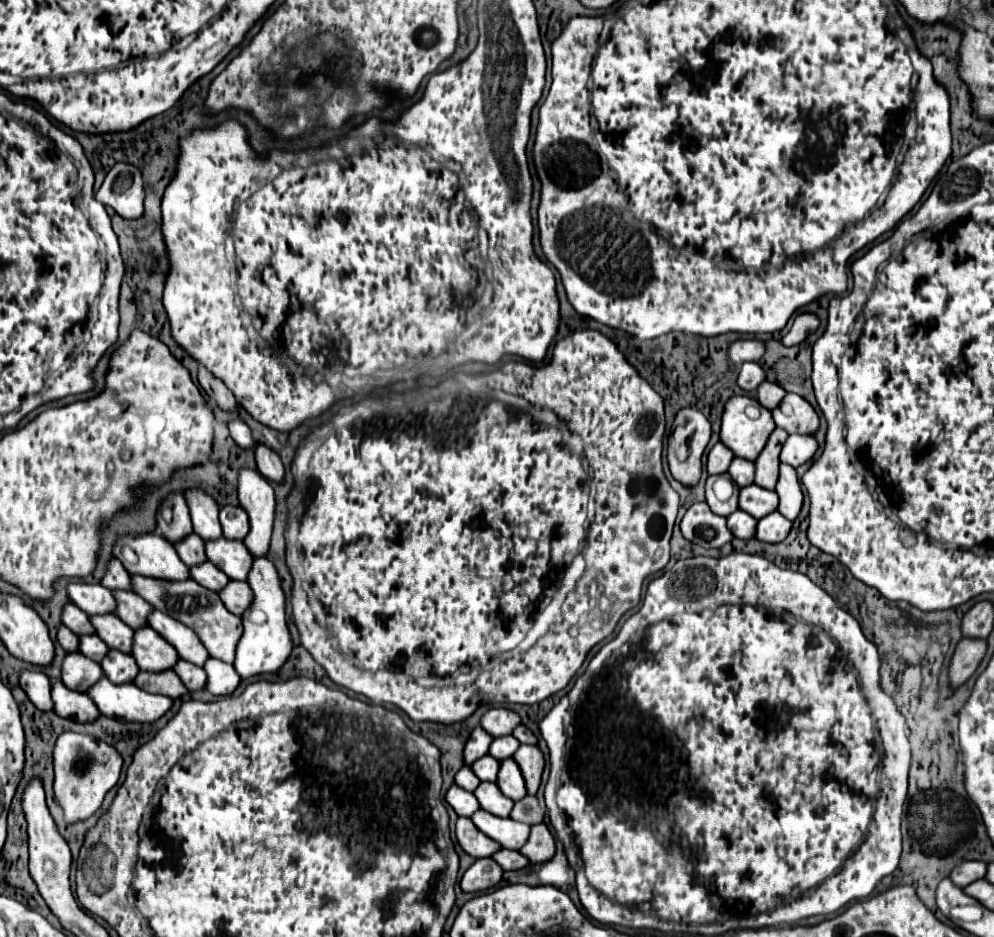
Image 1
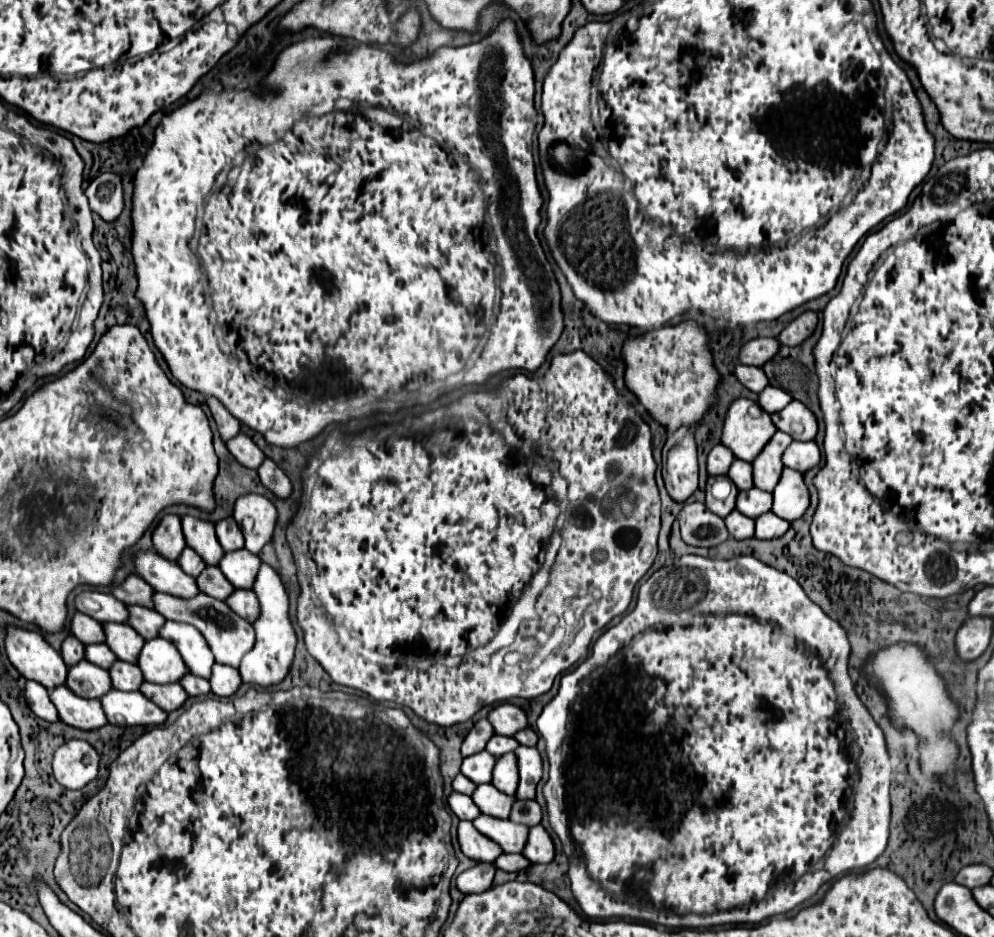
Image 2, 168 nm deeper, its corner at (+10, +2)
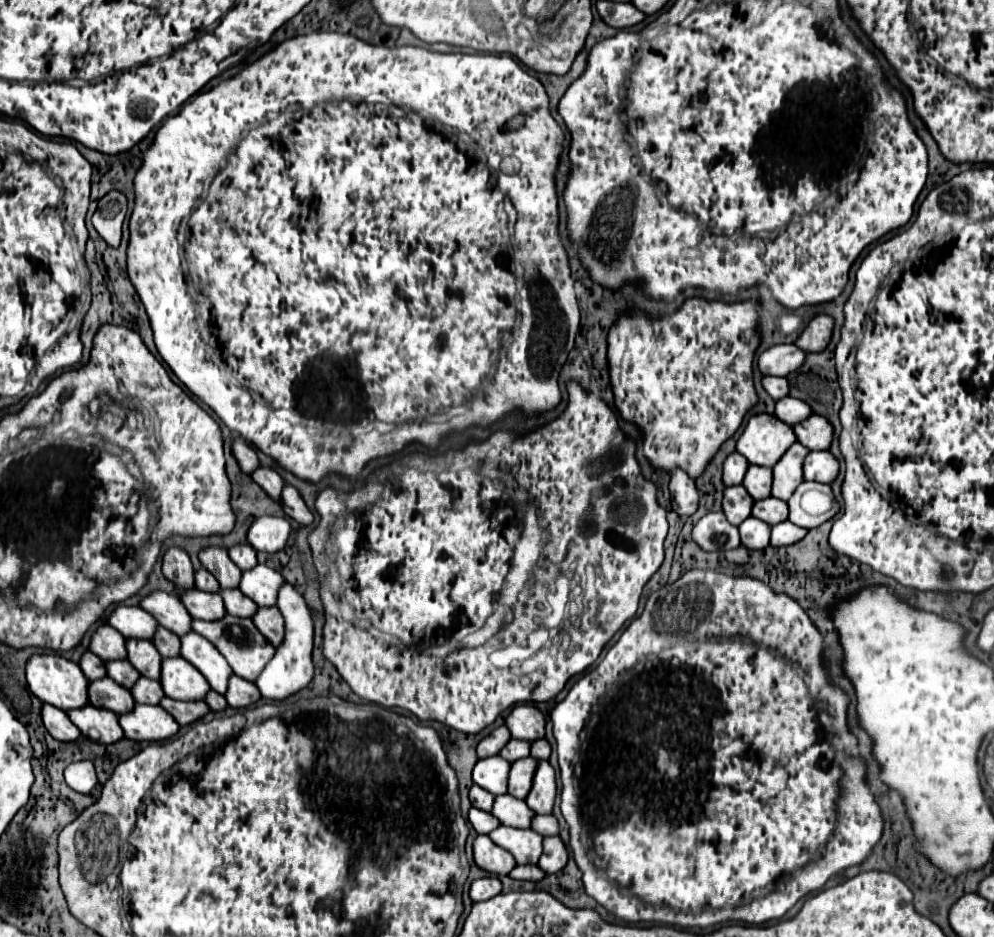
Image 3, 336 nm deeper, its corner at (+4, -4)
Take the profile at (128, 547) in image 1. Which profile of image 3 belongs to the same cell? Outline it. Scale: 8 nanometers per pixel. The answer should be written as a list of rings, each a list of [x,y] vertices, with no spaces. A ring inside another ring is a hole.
[[[190,589],[180,595],[180,601],[184,603],[184,607],[194,619],[218,621],[218,617],[226,617],[226,607],[222,605],[220,593],[206,593],[200,589]]]

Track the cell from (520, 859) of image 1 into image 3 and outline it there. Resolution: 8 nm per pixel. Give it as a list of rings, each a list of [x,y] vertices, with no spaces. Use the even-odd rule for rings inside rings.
[[[518,865],[510,873],[512,879],[520,879],[520,881],[540,881],[544,879],[544,875],[546,873],[538,865]]]

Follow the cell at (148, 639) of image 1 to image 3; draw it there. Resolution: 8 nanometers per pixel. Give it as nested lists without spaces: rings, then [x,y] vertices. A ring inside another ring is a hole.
[[[170,657],[162,661],[162,689],[170,699],[204,701],[210,685],[206,679],[182,657]]]

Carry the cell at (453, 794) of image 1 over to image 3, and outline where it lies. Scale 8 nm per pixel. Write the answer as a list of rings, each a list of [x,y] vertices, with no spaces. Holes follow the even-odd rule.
[[[472,807],[472,809],[470,809],[468,819],[470,819],[472,827],[474,827],[480,835],[488,835],[494,827],[500,827],[500,821],[498,821],[492,813],[480,811],[480,809],[476,809],[476,807]]]

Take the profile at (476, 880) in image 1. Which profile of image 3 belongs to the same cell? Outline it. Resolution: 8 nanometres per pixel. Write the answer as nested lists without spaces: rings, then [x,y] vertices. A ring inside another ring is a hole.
[[[498,877],[476,879],[470,887],[470,899],[472,901],[486,901],[486,899],[492,899],[494,895],[498,895],[500,891],[502,891],[502,883],[498,881]]]

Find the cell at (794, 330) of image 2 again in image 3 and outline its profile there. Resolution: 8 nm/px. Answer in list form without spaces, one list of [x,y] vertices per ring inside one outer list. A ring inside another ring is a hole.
[[[818,315],[810,321],[810,325],[804,329],[804,333],[800,335],[800,339],[796,341],[796,345],[808,353],[816,353],[826,349],[826,345],[832,339],[832,331],[834,331],[834,319],[828,315]]]

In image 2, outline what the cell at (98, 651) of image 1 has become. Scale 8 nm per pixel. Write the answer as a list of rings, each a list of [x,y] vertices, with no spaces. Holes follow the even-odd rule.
[[[94,643],[86,647],[86,661],[100,665],[102,669],[108,669],[110,663],[116,661],[116,655],[104,643]]]

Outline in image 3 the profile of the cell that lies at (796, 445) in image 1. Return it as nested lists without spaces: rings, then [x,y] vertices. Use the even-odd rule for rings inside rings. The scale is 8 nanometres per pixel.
[[[812,451],[804,461],[804,479],[818,483],[832,483],[838,477],[840,463],[830,451]]]

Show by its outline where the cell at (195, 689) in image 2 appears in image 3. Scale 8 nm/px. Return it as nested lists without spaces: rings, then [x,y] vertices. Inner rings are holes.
[[[210,691],[210,693],[206,695],[206,703],[208,703],[208,707],[210,707],[212,711],[224,711],[224,709],[228,707],[224,695],[220,695],[220,693],[216,693],[216,691]]]

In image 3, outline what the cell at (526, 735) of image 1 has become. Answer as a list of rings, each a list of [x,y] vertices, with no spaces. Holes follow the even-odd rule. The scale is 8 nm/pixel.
[[[546,739],[532,741],[532,753],[530,755],[536,759],[548,759],[550,757],[550,743]]]

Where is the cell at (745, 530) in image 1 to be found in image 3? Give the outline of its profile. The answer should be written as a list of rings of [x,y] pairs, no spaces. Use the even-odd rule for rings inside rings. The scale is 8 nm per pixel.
[[[748,517],[740,527],[740,537],[742,537],[742,545],[750,547],[750,549],[764,549],[770,545],[770,525],[756,519],[756,517]]]

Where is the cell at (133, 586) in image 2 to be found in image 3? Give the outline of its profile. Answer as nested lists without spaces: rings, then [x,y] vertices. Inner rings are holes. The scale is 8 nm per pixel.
[[[154,591],[142,599],[140,607],[146,609],[150,615],[154,615],[162,627],[170,629],[178,637],[192,631],[190,613],[186,613],[186,607],[174,595],[168,595],[164,591]]]

